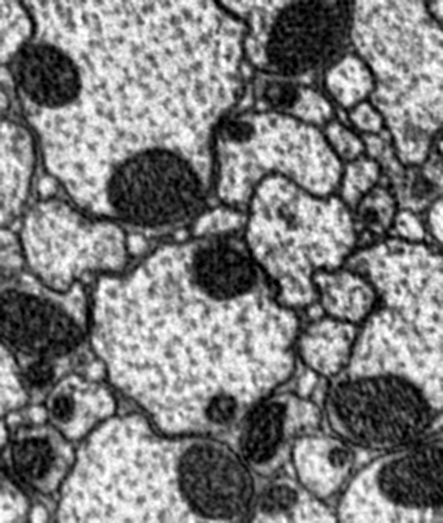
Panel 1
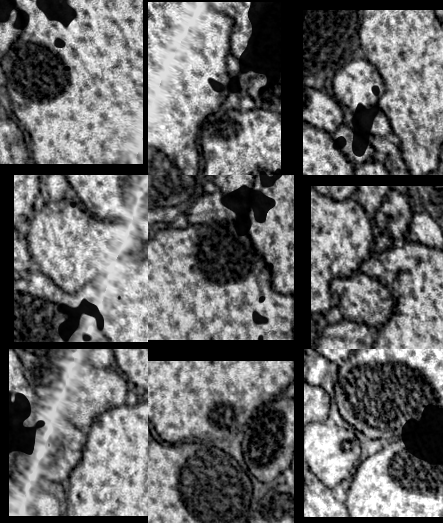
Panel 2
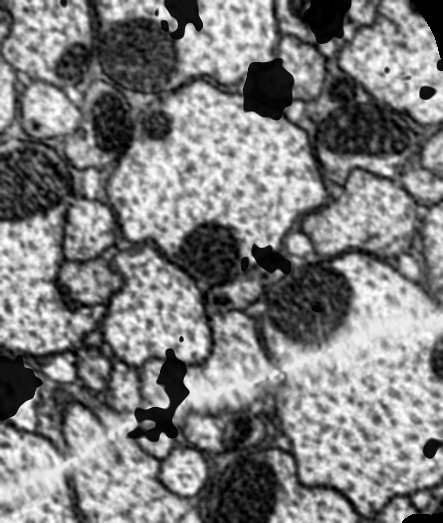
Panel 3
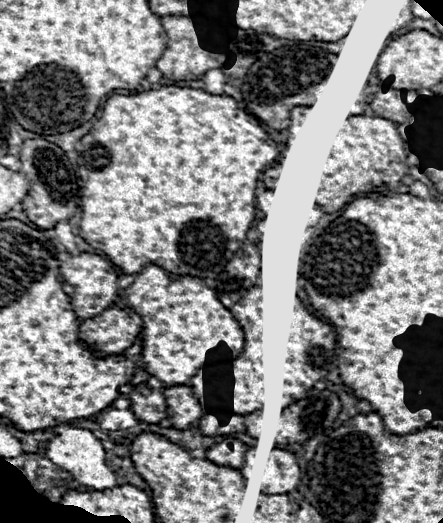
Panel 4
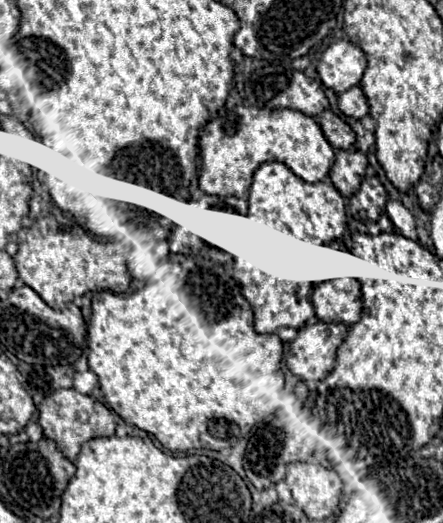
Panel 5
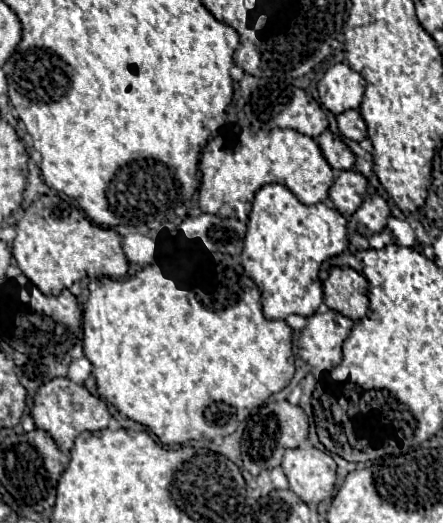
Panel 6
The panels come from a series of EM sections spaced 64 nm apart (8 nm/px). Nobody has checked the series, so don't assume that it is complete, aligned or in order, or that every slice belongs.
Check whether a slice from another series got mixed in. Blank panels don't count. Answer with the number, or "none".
none

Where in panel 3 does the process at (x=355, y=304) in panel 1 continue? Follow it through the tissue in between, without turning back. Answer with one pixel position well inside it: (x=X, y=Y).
(x=90, y=283)

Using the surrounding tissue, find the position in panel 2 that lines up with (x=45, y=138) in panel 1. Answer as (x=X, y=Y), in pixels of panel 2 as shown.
(x=37, y=134)

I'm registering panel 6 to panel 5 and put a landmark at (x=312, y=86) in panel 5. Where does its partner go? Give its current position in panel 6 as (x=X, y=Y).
(x=314, y=104)

